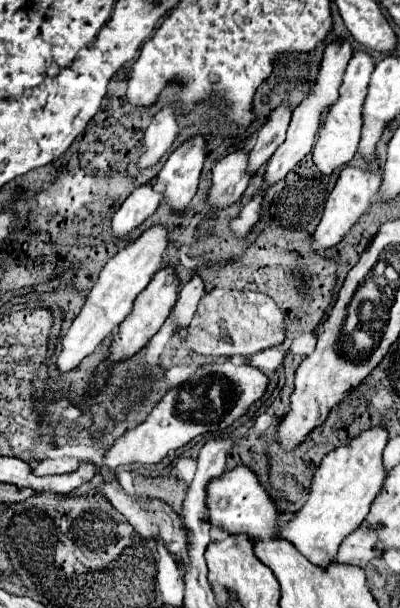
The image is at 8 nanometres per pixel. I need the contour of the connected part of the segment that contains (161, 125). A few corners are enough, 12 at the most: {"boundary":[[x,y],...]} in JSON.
{"boundary":[[172,108],[148,126],[146,152],[136,168],[152,168],[172,146],[178,132]]}

